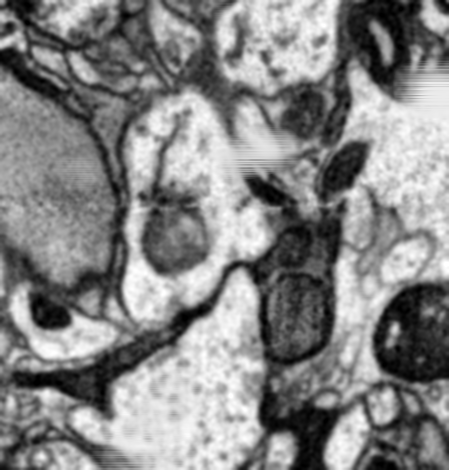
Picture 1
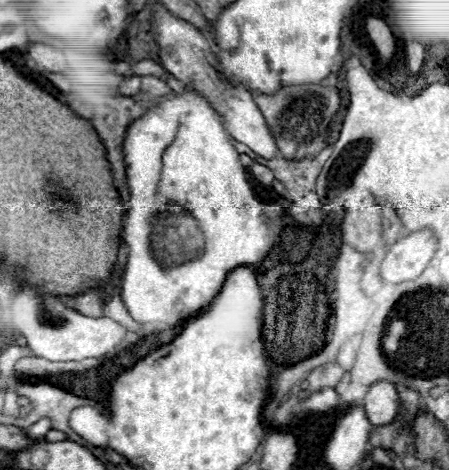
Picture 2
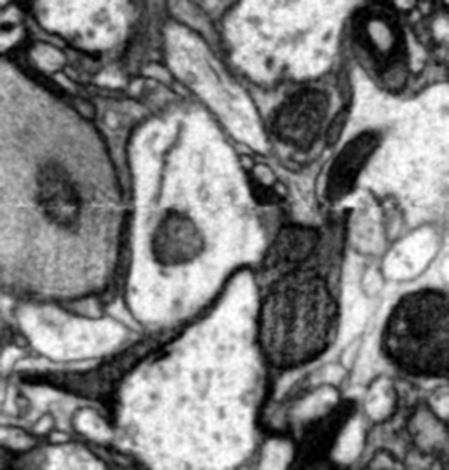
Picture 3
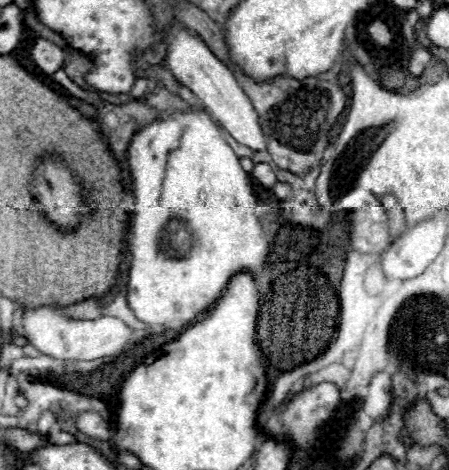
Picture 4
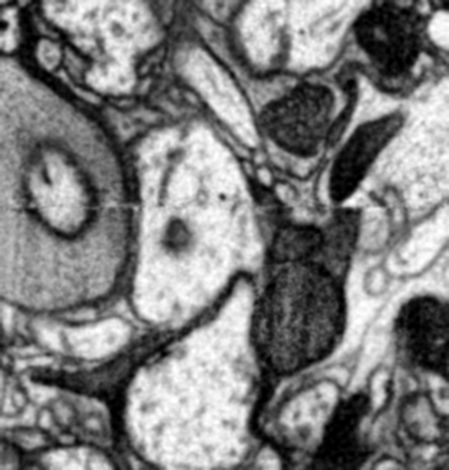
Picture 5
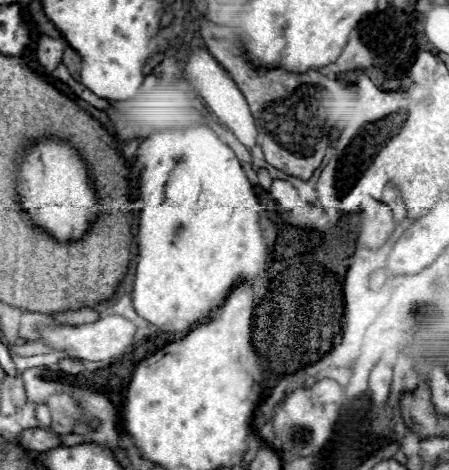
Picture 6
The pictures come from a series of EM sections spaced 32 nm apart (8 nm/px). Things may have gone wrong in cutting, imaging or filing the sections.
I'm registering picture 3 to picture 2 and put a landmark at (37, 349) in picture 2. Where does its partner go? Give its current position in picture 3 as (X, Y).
(37, 349)

